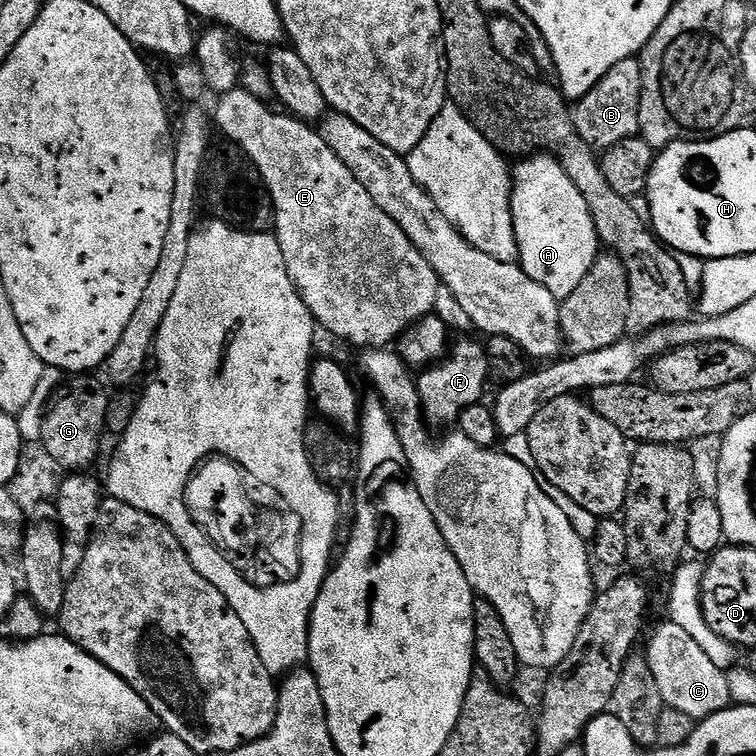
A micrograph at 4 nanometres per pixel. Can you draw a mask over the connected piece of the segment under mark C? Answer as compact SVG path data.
M660 624L652 632L648 640L648 652L646 659L650 666L650 674L654 676L654 682L658 682L658 690L662 690L662 698L667 707L674 710L682 710L682 714L690 714L690 718L697 722L705 720L707 716L713 716L729 707L733 703L728 685L728 672L720 669L712 661L712 656L683 628L680 624Z

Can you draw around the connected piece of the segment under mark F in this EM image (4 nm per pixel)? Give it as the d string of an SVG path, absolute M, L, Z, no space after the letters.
M460 340L451 345L447 356L423 369L416 376L416 389L420 391L420 407L429 425L455 425L467 407L485 399L484 387L490 384L488 353L485 345L476 340Z

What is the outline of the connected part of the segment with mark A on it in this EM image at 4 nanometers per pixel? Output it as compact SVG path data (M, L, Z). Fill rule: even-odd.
M547 154L525 156L520 164L511 169L512 173L512 221L514 222L514 238L518 242L518 263L522 271L528 275L538 286L546 286L554 298L563 301L578 290L578 282L586 278L590 266L594 264L597 256L601 255L602 245L598 234L594 230L594 218L590 218L590 210L585 200L574 186L570 174L562 170L556 157Z

